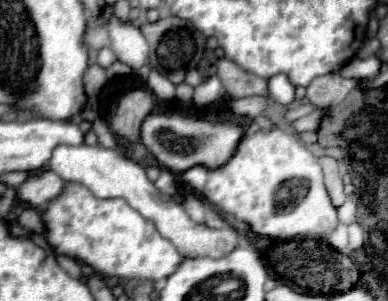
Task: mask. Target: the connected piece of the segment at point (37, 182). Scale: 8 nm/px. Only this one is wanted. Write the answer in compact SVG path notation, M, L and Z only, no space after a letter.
M49 170L45 176L33 176L29 184L21 184L21 188L17 188L17 198L33 206L41 206L55 200L63 192L63 186L65 182L53 170Z

